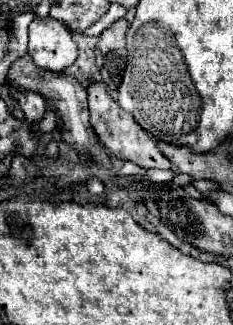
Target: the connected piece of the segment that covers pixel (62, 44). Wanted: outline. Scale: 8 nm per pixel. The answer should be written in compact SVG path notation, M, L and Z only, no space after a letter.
M48 16L36 18L30 24L28 54L36 66L50 72L64 72L76 60L78 46L66 26Z

